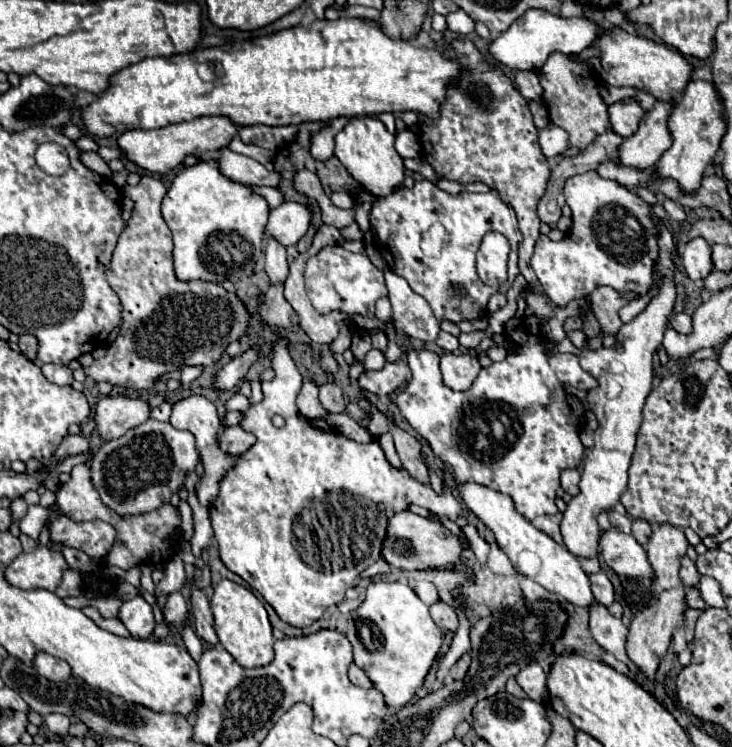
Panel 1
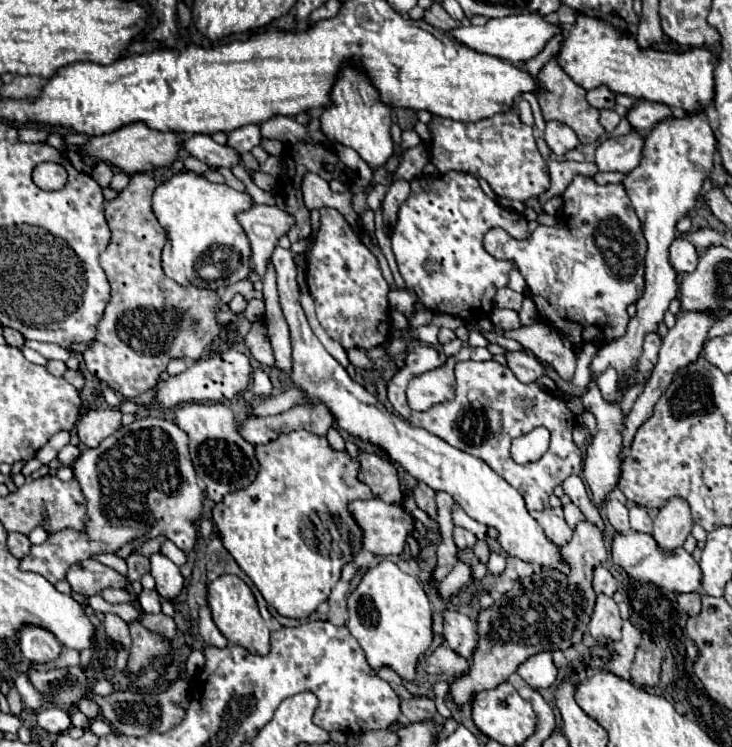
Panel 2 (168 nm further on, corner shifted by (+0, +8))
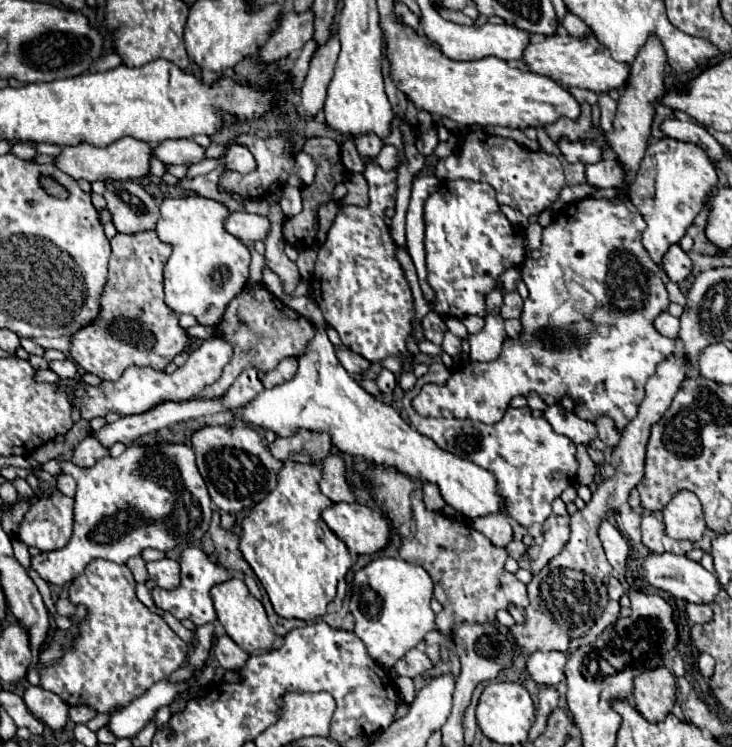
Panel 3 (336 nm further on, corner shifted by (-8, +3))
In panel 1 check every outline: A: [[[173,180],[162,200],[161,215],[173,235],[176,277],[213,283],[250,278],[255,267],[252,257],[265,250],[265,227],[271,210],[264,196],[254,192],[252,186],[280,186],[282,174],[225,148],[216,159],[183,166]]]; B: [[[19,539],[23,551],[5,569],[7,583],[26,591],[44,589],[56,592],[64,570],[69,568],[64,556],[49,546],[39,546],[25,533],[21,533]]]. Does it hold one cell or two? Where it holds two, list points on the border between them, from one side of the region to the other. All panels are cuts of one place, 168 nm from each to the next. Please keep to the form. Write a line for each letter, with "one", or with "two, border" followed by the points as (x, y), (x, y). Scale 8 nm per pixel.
A: two, border (216, 159), (219, 168), (226, 175), (233, 180), (247, 183), (251, 186)
B: one

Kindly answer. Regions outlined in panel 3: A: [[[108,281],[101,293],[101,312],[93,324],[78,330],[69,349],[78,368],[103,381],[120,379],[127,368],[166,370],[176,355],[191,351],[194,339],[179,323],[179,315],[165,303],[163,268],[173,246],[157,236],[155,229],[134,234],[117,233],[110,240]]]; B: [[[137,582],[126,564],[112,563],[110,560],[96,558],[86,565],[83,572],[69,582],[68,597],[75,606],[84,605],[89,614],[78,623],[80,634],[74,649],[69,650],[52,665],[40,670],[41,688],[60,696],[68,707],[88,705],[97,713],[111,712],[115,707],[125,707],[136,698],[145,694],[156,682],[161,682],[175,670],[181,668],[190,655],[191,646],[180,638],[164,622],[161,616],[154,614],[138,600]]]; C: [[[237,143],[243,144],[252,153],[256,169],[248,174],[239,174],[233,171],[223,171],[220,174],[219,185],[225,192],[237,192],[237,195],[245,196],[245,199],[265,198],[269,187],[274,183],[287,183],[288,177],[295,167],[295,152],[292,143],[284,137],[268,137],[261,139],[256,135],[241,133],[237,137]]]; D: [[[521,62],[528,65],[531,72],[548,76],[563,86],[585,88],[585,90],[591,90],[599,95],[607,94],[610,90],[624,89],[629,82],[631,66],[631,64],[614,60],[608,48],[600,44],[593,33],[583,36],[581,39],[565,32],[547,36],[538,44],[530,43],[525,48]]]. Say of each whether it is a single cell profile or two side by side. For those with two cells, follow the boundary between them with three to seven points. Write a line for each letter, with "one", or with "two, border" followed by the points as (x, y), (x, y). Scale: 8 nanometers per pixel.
A: one
B: one
C: one
D: one

